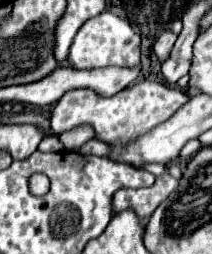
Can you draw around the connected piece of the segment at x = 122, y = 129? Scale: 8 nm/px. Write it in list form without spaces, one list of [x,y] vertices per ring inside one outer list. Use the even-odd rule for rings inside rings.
[[[140,80],[110,98],[98,96],[94,90],[86,90],[86,88],[70,90],[58,100],[52,112],[52,132],[62,134],[80,124],[90,124],[96,130],[98,140],[106,144],[126,144],[136,136],[150,132],[150,128],[154,128],[156,124],[162,124],[188,100],[190,96],[180,88],[170,88],[166,84],[150,82],[150,80]]]

